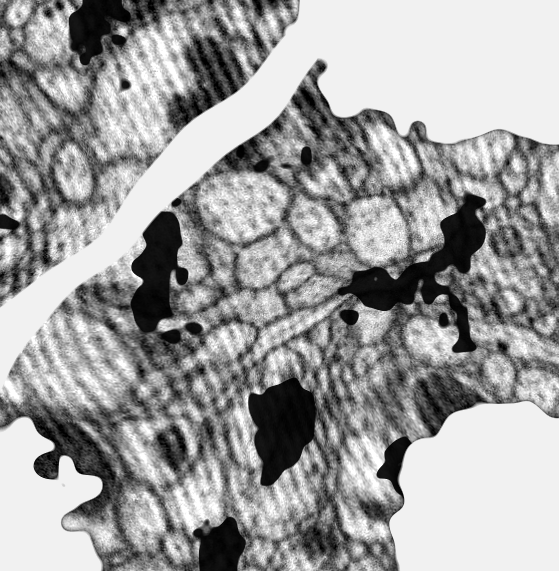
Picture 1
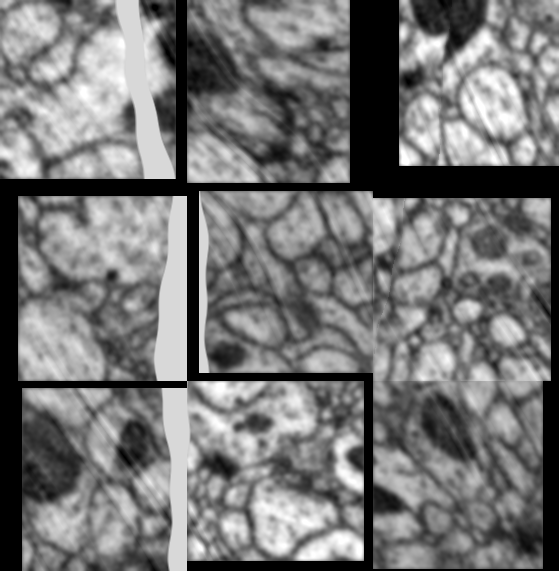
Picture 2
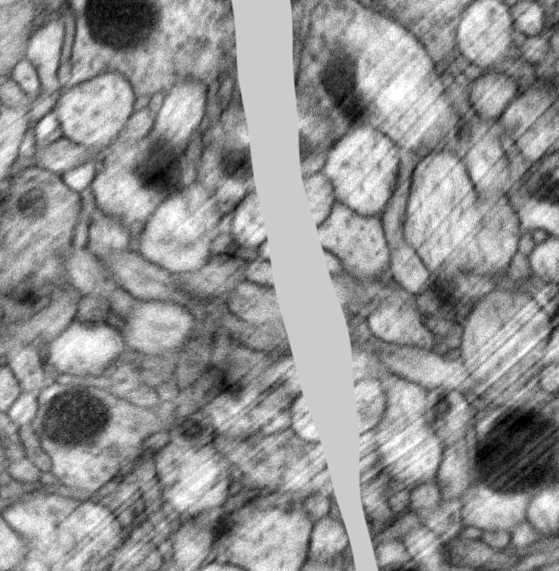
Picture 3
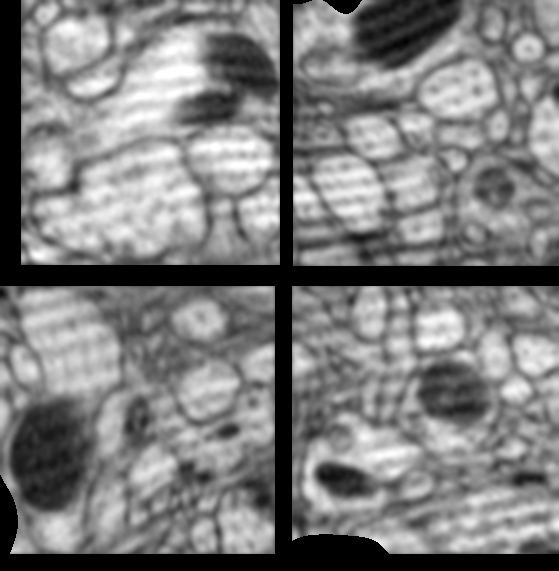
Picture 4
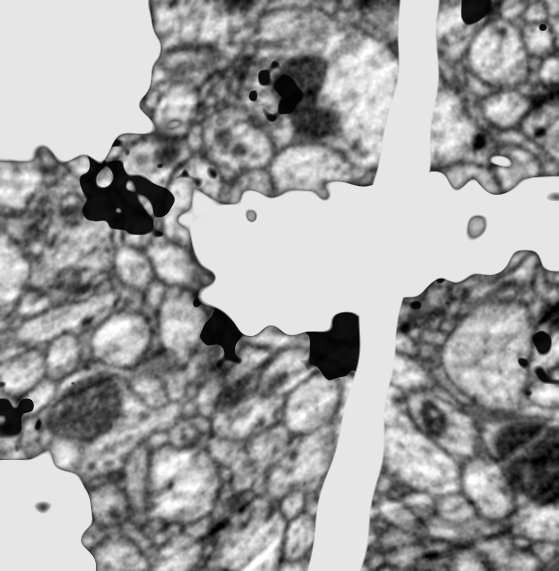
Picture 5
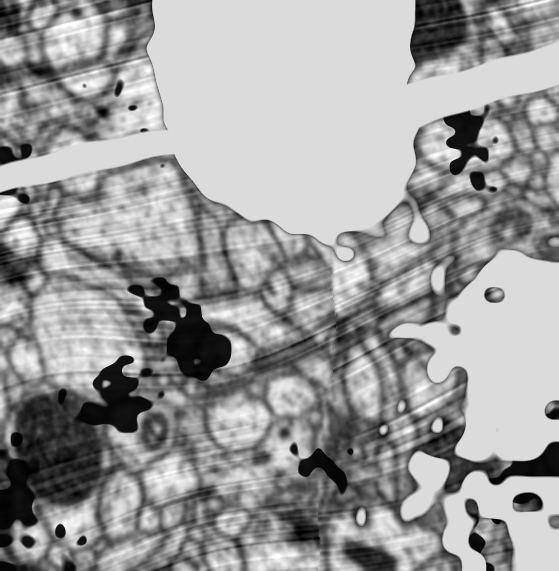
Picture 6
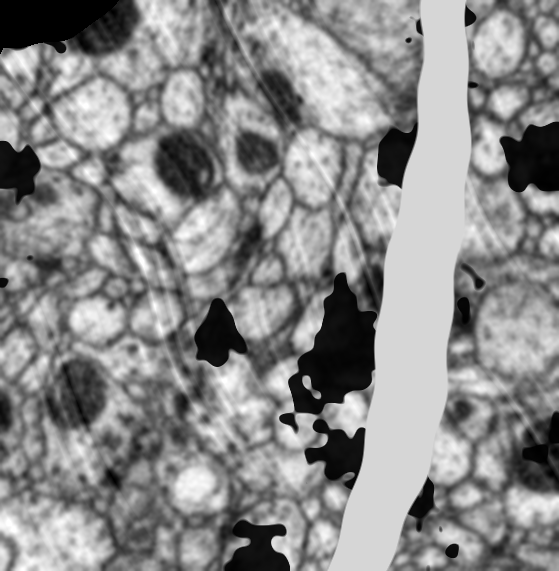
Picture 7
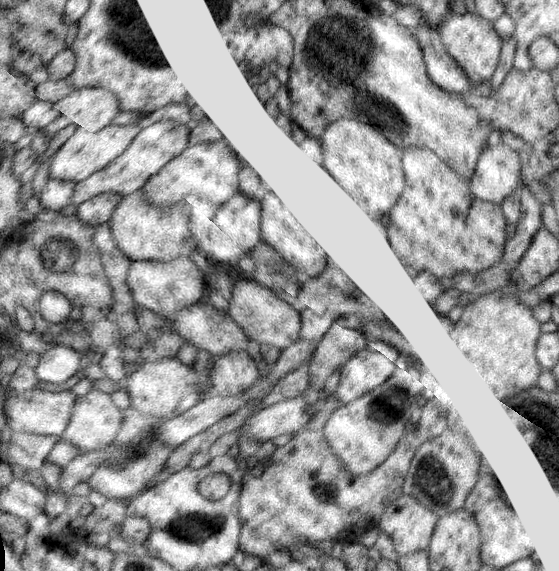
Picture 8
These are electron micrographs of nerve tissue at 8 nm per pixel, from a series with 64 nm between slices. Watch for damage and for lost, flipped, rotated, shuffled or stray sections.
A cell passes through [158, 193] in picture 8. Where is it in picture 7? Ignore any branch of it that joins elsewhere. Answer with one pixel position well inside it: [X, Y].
[184, 100]

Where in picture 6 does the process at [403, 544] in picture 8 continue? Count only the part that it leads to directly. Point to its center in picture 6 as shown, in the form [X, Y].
[169, 480]

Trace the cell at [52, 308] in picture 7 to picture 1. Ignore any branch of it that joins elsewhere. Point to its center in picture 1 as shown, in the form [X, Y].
[497, 369]

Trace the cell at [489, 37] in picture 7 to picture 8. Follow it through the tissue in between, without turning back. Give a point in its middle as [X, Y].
[470, 39]

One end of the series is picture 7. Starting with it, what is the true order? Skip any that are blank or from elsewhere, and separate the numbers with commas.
7, 3, 5, 1, 6, 4, 2, 8

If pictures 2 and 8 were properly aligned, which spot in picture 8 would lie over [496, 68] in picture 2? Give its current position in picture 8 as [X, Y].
[74, 92]

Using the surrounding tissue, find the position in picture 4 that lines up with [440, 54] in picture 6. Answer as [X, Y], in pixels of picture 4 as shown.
[441, 37]

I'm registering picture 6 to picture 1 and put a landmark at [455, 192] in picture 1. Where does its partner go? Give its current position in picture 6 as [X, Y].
[440, 193]

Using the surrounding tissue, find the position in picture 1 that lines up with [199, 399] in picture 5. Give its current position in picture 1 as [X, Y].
[342, 372]

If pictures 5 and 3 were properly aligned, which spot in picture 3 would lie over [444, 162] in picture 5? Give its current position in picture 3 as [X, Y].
[429, 150]

